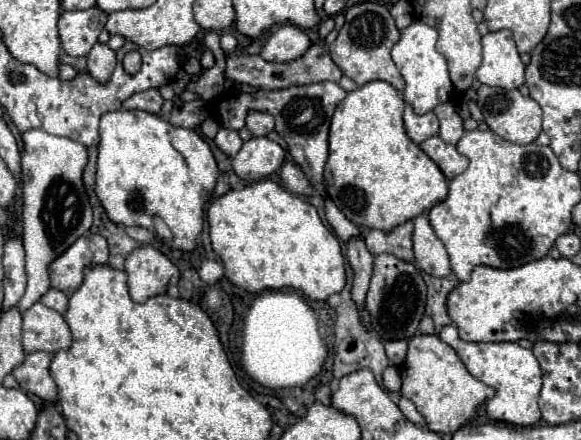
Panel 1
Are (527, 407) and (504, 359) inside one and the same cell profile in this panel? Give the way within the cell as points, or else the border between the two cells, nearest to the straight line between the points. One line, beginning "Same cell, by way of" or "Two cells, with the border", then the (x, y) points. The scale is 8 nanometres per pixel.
Same cell, by way of (514, 382)

